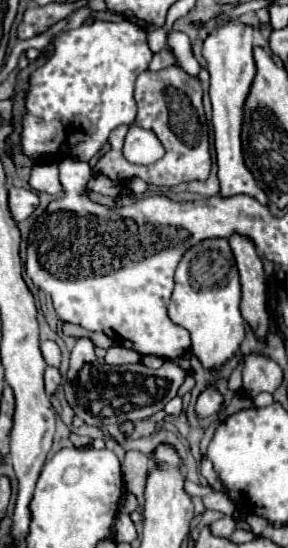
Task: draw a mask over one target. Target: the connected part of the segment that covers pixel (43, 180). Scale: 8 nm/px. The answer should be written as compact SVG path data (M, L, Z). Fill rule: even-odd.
M36 164L36 166L32 166L32 174L30 174L30 182L28 184L36 192L60 194L58 166L56 164Z

